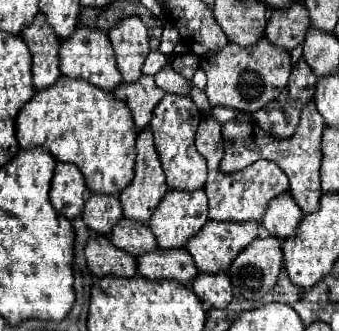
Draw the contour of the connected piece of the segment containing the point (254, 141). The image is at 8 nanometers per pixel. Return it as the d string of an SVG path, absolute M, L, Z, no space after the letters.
M309 101L301 113L301 121L297 127L297 133L289 139L275 139L269 137L265 131L257 129L255 123L239 123L239 121L229 121L223 125L223 137L225 137L225 157L221 161L221 169L225 173L233 173L237 169L245 169L247 165L267 159L277 163L283 173L289 177L291 183L291 197L297 201L297 205L303 209L303 213L315 213L319 209L319 199L323 195L321 191L321 181L319 181L319 167L321 167L321 137L323 137L323 117Z

